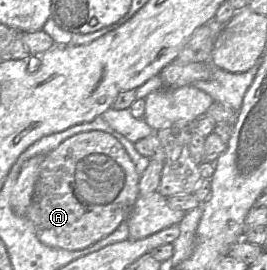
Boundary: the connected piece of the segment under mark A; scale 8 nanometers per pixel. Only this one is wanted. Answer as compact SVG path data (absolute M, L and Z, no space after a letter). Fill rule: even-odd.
M99 130L82 132L68 138L45 156L26 217L34 224L42 244L69 251L83 250L127 220L139 196L139 180L135 164L114 136Z

